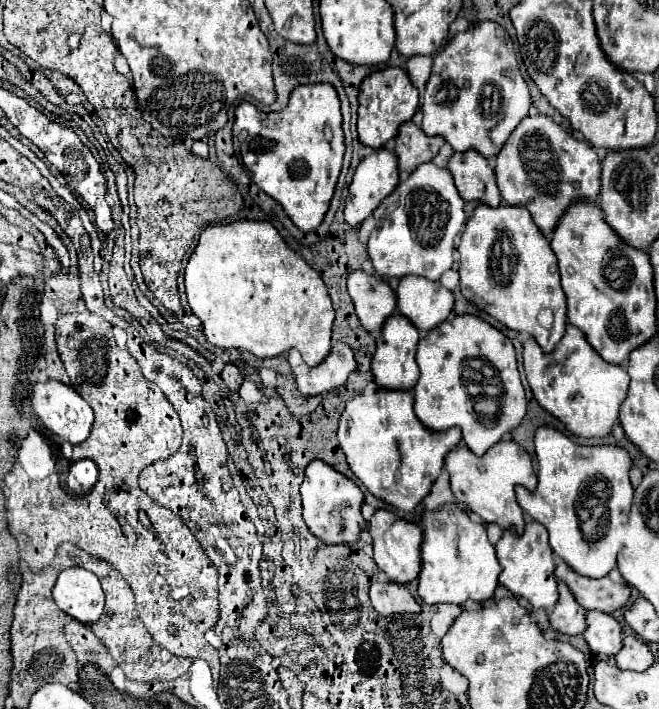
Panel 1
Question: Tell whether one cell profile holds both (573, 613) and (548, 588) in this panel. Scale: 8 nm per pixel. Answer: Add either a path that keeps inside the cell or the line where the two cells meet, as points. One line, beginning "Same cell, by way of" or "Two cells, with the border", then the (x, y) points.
Two cells, with the border (550, 611), (551, 609), (554, 609), (554, 606), (558, 603), (560, 597), (560, 593), (558, 590), (558, 581)

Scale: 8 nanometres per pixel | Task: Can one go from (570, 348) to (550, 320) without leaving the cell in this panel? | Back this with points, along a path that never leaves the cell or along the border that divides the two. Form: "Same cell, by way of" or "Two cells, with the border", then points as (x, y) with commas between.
Two cells, with the border (528, 337), (532, 337), (540, 345), (540, 348), (546, 354), (551, 354), (555, 350), (555, 347), (562, 341), (569, 323)

